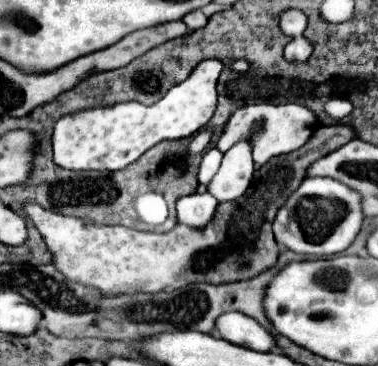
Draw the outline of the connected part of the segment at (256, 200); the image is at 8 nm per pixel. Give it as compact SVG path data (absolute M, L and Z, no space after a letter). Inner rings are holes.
M345 124L319 126L311 134L307 144L301 146L301 150L289 152L285 156L275 156L273 160L257 168L245 196L233 202L219 204L213 222L203 230L177 224L167 234L153 234L131 230L125 226L101 226L93 220L55 214L31 202L23 204L23 214L39 230L43 242L53 256L51 264L61 274L77 284L93 286L107 296L137 292L157 294L167 288L177 290L193 282L227 284L249 280L277 264L279 248L271 232L271 222L279 206L287 200L291 192L297 190L301 180L305 178L305 168L313 160L341 146L341 132L343 144L355 138L355 132Z

